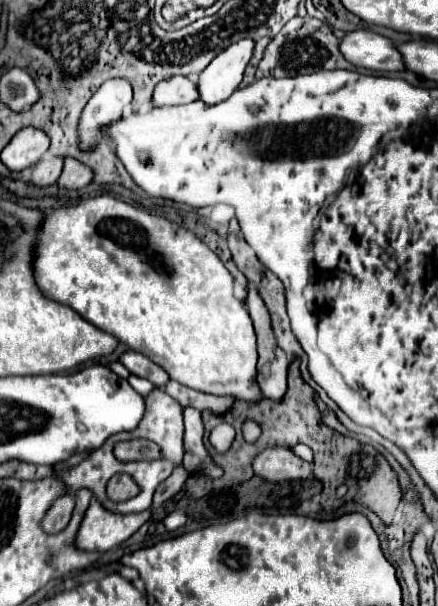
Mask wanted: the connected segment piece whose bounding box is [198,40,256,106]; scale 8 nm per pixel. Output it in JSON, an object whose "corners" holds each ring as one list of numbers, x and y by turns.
{"corners":[[254,40,234,42,224,52,220,52,204,68,204,72,198,74,198,90,202,102,206,102,208,106,218,104,238,88,238,84,242,82,244,68,252,58,254,44]]}

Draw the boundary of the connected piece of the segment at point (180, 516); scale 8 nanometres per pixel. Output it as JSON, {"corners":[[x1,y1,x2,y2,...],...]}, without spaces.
{"corners":[[174,510,174,512,168,514,166,520,164,520,164,526,166,526,168,530,176,530,176,528,180,528,180,526,184,526,184,524,186,524,186,514,180,512,180,510]]}

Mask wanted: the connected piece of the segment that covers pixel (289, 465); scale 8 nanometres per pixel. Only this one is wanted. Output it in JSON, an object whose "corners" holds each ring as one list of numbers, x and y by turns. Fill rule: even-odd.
{"corners":[[266,448,254,458,254,472,270,482,306,480,310,476,310,464,296,458,290,448]]}

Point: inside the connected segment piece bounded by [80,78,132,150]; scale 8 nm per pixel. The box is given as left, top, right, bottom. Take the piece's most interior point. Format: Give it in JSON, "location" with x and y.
{"location":[109,101]}

